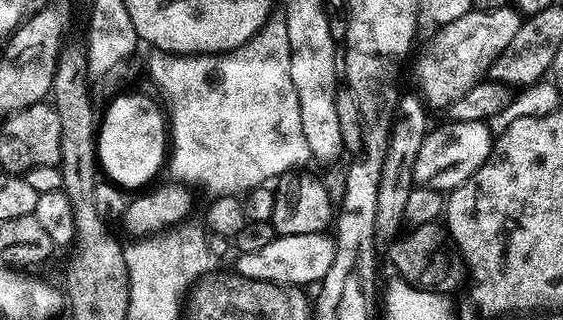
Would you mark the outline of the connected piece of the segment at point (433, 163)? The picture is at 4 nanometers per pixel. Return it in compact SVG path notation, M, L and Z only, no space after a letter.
M446 120L443 123L435 130L433 127L420 144L420 152L416 152L414 181L419 186L449 192L468 181L489 160L490 151L494 149L495 135L485 121Z

